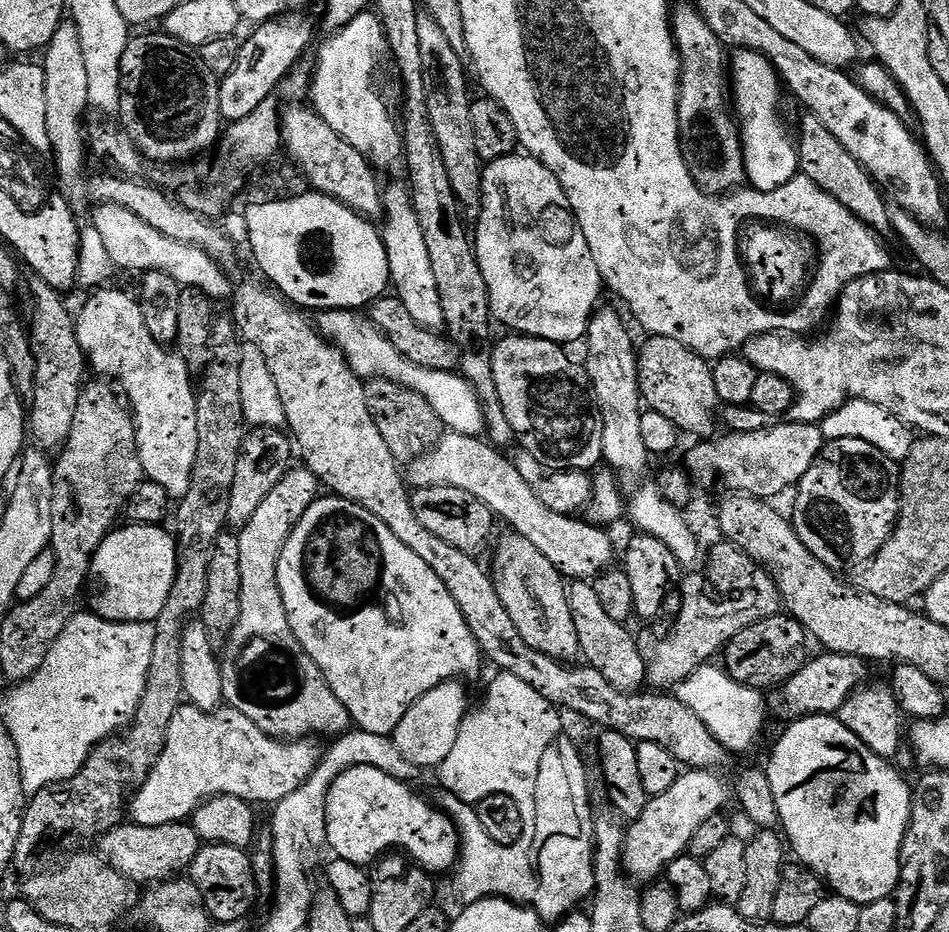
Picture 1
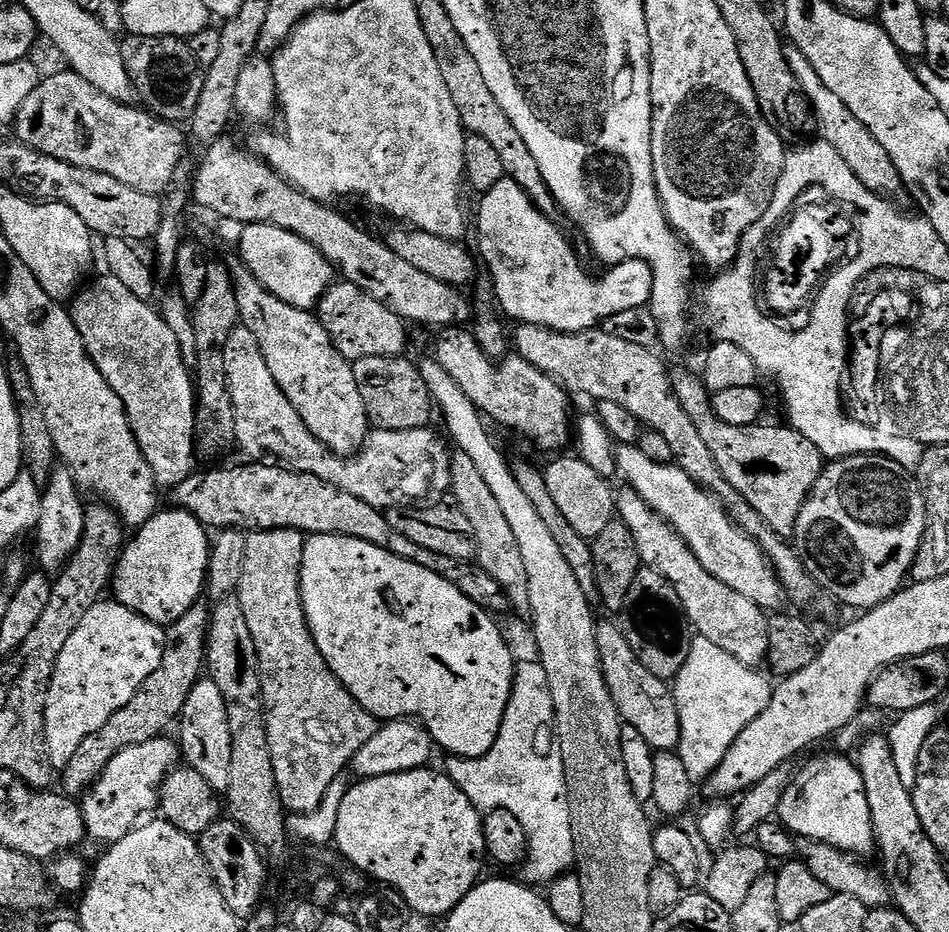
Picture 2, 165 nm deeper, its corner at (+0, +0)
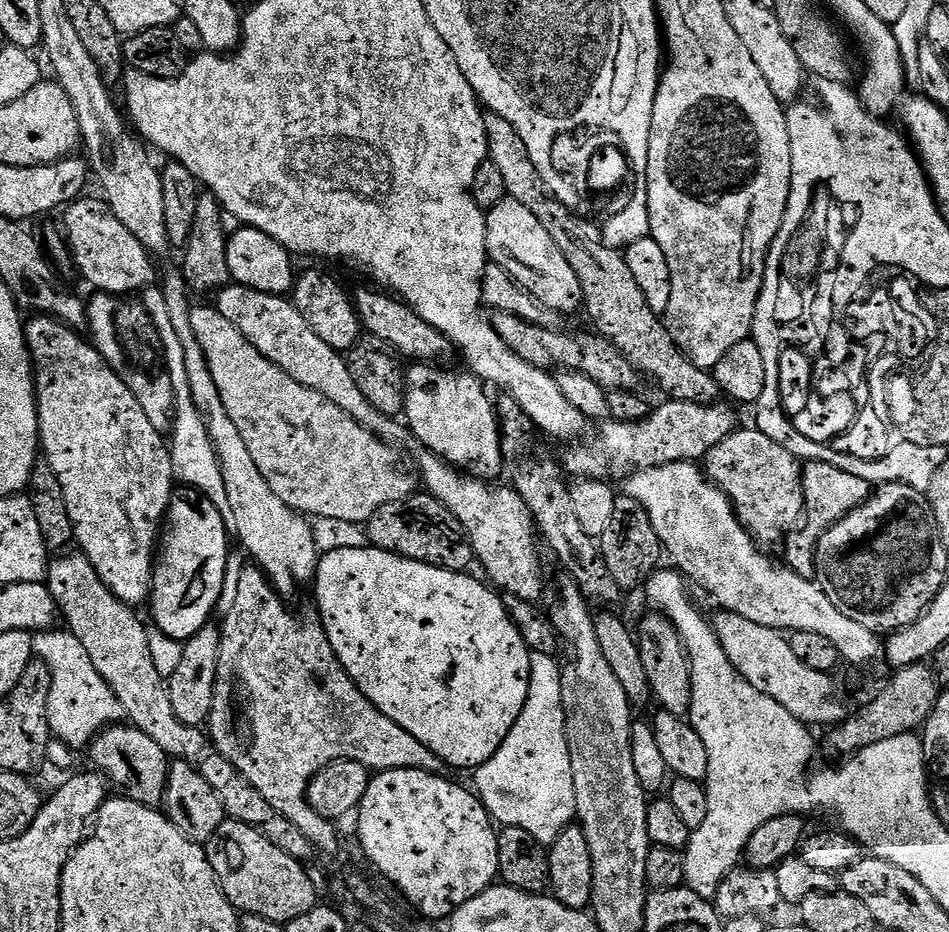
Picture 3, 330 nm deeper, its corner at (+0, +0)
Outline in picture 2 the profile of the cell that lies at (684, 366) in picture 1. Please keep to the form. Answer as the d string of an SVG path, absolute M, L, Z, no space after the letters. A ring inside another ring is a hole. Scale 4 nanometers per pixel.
M677 371L672 377L672 385L678 402L682 402L682 410L690 414L690 422L694 422L698 434L702 434L728 484L734 486L734 490L738 490L754 510L758 510L766 526L773 528L779 536L791 537L796 531L798 514L826 463L818 446L783 423L730 426L722 422L712 405L713 393L708 391L697 373L695 376L692 372Z

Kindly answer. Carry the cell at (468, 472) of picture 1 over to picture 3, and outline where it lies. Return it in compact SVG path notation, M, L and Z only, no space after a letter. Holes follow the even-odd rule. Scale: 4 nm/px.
M193 307L190 326L194 328L194 338L198 338L198 346L206 356L210 374L214 374L214 386L218 386L218 394L222 394L226 414L230 414L234 426L238 426L238 434L242 434L242 439L246 441L246 447L254 458L254 466L258 466L262 478L270 482L270 490L274 490L286 506L308 518L321 516L324 520L341 520L344 524L364 526L374 510L389 502L404 500L417 491L417 473L409 461L409 465L404 461L406 456L401 449L358 426L346 410L338 410L338 406L334 406L330 398L322 398L318 390L310 390L294 382L290 374L258 354L242 330L222 318L216 307Z

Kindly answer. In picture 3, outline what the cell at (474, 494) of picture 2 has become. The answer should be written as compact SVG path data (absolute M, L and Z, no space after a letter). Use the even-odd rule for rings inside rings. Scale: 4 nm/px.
M416 362L411 367L404 372L402 416L412 431L412 439L469 476L480 481L499 481L506 472L504 451L500 449L500 422L484 381L473 372L451 372L432 362Z

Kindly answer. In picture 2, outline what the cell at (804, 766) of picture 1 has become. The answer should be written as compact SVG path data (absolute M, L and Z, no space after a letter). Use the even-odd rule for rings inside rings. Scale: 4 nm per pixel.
M847 755L824 756L820 765L808 764L795 773L792 785L780 803L778 819L796 836L805 836L861 858L873 851L876 839L870 820L870 802L866 800L866 786L862 774Z

